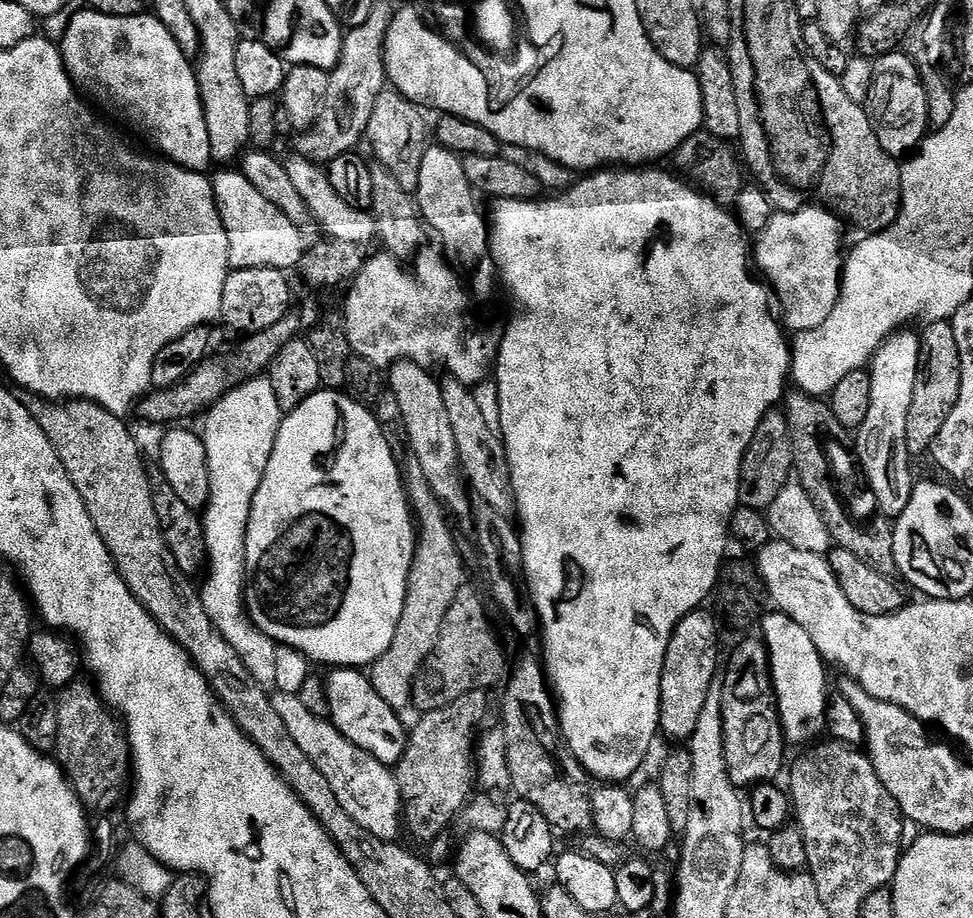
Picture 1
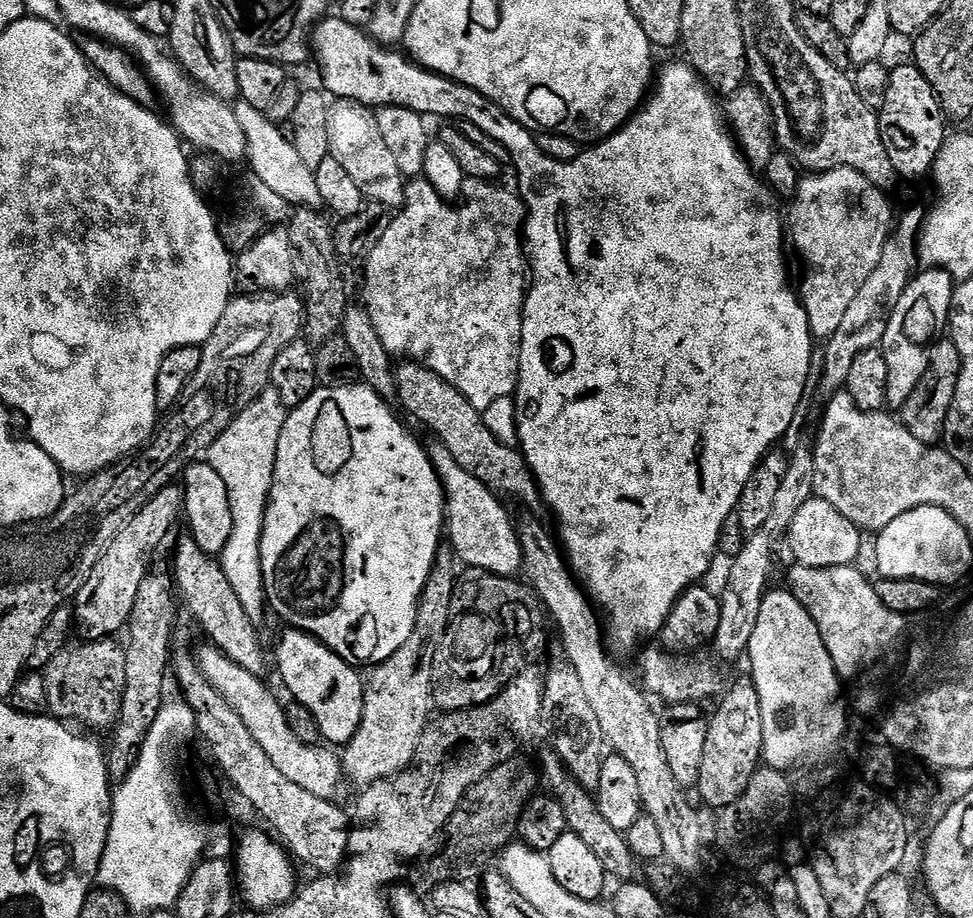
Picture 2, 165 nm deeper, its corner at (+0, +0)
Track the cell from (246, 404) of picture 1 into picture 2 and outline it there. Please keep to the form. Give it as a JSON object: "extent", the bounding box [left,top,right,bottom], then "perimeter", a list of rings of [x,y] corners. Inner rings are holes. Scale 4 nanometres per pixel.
{"extent":[206,386,286,622],"perimeter":[[[271,386],[254,401],[249,408],[242,410],[230,422],[230,426],[206,453],[207,463],[218,470],[222,482],[226,482],[226,494],[230,498],[230,514],[233,515],[233,529],[230,542],[226,542],[218,559],[224,569],[238,602],[246,609],[246,614],[254,622],[260,622],[266,613],[264,579],[260,561],[260,543],[264,529],[264,515],[268,509],[268,495],[272,489],[274,466],[278,454],[278,438],[282,434],[286,409]]]}

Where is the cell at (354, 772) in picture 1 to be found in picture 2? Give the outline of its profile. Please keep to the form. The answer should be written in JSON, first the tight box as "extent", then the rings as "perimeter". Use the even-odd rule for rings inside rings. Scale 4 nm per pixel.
{"extent":[198,646,346,801],"perimeter":[[[205,646],[198,652],[198,663],[202,674],[226,698],[228,705],[242,718],[246,724],[246,730],[250,730],[254,742],[262,746],[266,758],[274,762],[274,767],[280,771],[290,782],[302,786],[302,790],[310,790],[310,794],[318,794],[318,798],[335,801],[340,792],[340,783],[345,783],[346,773],[342,767],[342,760],[336,756],[331,747],[317,746],[315,744],[303,744],[294,738],[294,732],[290,730],[290,722],[286,722],[284,713],[285,705],[276,701],[276,696],[263,683],[261,677],[250,674],[250,670],[242,670],[238,662],[230,662],[226,654],[218,649]]]}

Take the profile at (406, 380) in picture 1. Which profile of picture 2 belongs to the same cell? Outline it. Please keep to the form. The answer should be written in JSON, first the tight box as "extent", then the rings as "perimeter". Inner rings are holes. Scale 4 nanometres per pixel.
{"extent":[427,443,524,577],"perimeter":[[[433,443],[433,448],[427,449],[428,457],[432,459],[434,470],[440,479],[440,485],[444,487],[444,515],[446,517],[446,540],[452,543],[452,548],[456,551],[456,556],[464,564],[469,564],[469,569],[486,570],[493,572],[499,576],[515,577],[521,571],[524,559],[522,558],[522,550],[520,549],[520,539],[516,533],[516,524],[514,516],[503,508],[501,497],[482,482],[478,482],[478,478],[474,478],[472,474],[466,474],[466,470],[462,470],[462,466],[458,466],[458,462],[454,462],[454,454],[450,454],[450,450],[446,450],[446,446],[442,443]]]}

